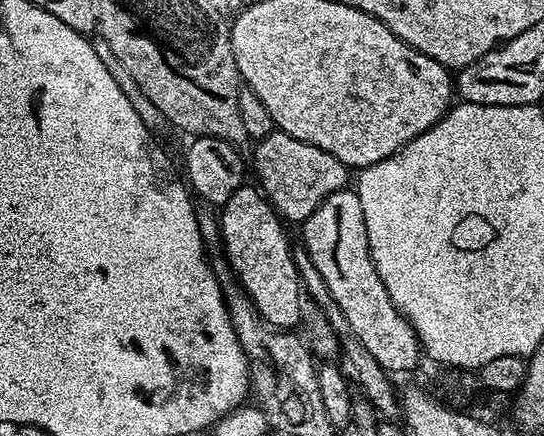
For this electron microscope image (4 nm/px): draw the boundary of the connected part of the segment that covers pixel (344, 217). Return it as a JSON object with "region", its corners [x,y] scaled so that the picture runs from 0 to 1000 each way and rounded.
{"region":[[[636,429],[607,445],[607,454],[599,454],[592,472],[585,472],[585,482],[577,482],[577,491],[570,491],[570,500],[557,507],[555,523],[555,564],[570,583],[577,610],[585,610],[585,628],[592,628],[599,656],[607,656],[607,674],[614,693],[621,693],[621,711],[636,720],[636,739],[643,739],[643,757],[651,757],[658,784],[665,784],[665,794],[673,794],[673,803],[680,803],[680,812],[695,821],[708,853],[730,858],[728,853],[754,851],[776,826],[772,778],[765,773],[750,734],[728,709],[724,693],[717,693],[717,674],[710,674],[710,656],[702,656],[702,638],[695,638],[695,619],[680,583],[680,555],[673,546],[673,500],[665,500],[665,463],[653,436]]]}

